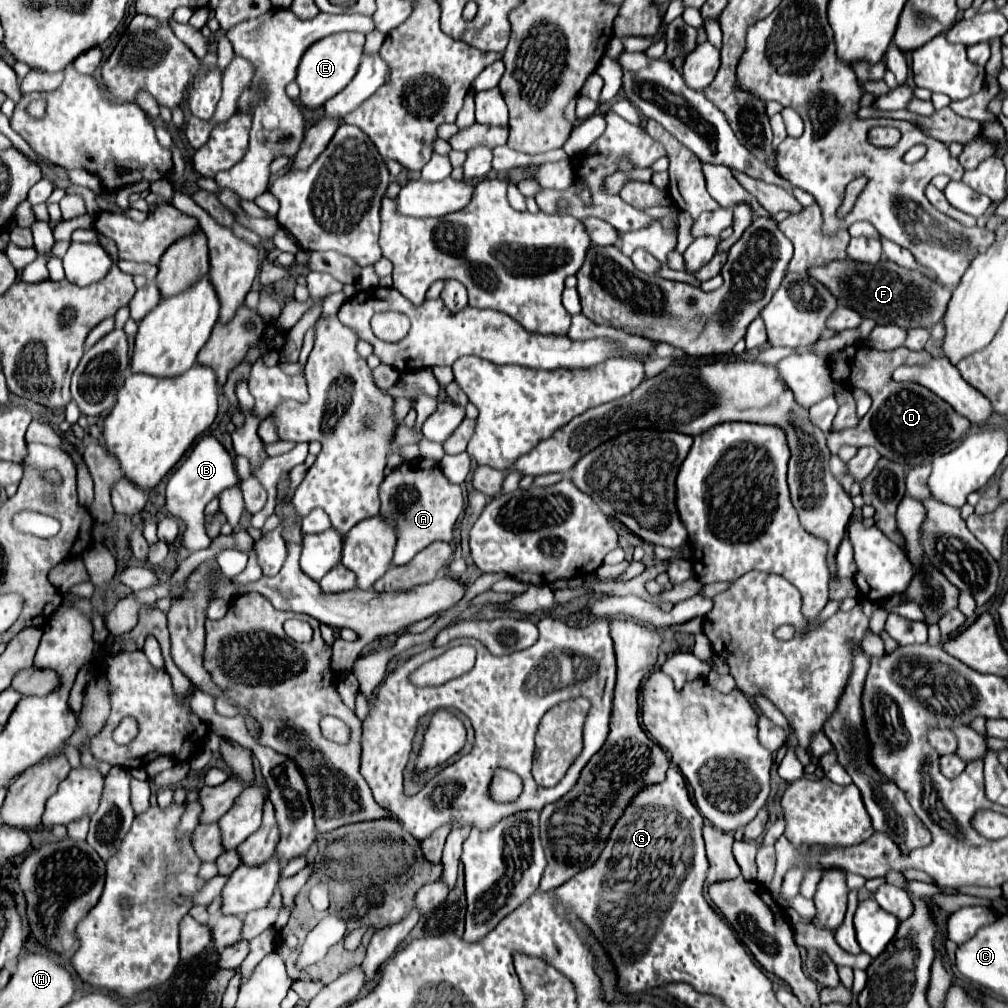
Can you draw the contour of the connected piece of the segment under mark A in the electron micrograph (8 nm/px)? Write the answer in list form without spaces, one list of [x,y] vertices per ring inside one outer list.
[[[402,463],[380,483],[380,517],[396,527],[396,549],[392,565],[406,565],[434,541],[450,543],[454,539],[454,523],[464,511],[460,485],[452,485],[440,471],[438,463]]]

